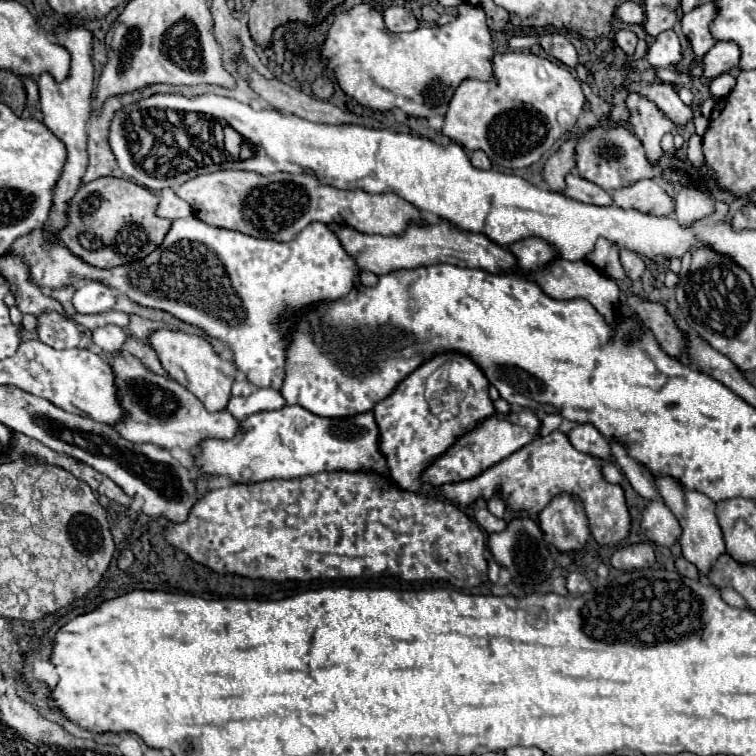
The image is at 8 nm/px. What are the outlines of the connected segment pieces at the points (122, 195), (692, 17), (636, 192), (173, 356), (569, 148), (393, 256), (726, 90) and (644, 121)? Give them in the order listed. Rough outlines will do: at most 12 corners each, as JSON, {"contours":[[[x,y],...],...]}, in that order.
{"contours":[[[129,179],[79,187],[59,231],[95,267],[147,257],[171,221]],[[713,3],[685,13],[681,31],[697,59],[715,45]],[[655,179],[613,191],[621,209],[669,217],[675,199]],[[159,329],[145,343],[185,371],[207,411],[223,411],[237,372],[205,337]],[[577,135],[543,169],[551,191],[561,193],[565,175],[575,169]],[[447,221],[403,237],[337,235],[359,269],[451,263],[493,275],[519,271],[509,249]],[[729,73],[709,83],[713,99],[723,99],[735,87],[735,77]],[[647,97],[625,99],[633,133],[651,163],[675,123]]]}

